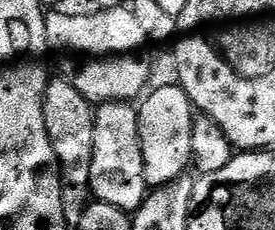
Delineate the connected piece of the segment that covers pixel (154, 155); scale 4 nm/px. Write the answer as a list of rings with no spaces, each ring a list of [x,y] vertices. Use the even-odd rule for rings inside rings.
[[[172,83],[165,84],[162,88],[155,89],[156,87],[154,87],[139,104],[137,114],[139,142],[143,150],[145,182],[150,189],[162,188],[165,184],[182,179],[188,173],[185,171],[193,164],[195,109],[180,83]]]

